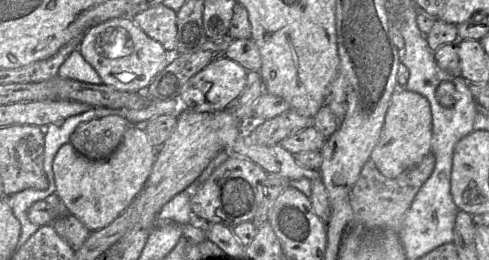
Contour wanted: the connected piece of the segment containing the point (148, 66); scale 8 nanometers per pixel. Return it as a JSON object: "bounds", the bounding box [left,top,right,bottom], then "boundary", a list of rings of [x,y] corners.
{"bounds":[78,16,171,92],"boundary":[[[129,16],[92,25],[84,33],[78,49],[84,59],[96,70],[104,84],[127,92],[145,92],[152,79],[166,67],[171,58],[162,44],[150,38]]]}

